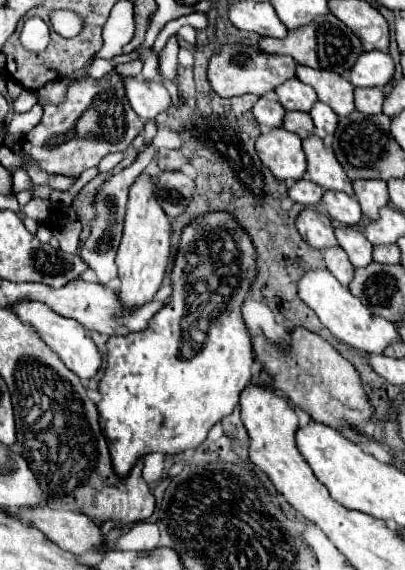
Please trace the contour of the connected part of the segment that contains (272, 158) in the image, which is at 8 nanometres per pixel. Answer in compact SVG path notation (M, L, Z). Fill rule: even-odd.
M285 128L269 130L269 132L265 132L265 134L259 136L259 140L255 142L255 148L257 148L259 160L273 172L273 176L277 180L293 180L293 182L297 182L297 180L305 178L307 158L305 158L305 152L301 148L301 138L297 134L291 134Z

